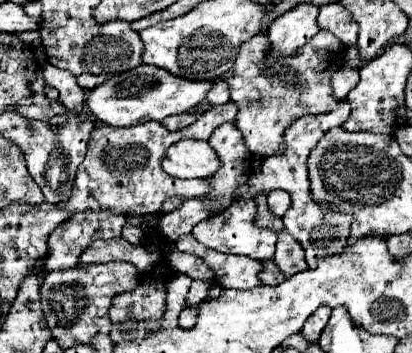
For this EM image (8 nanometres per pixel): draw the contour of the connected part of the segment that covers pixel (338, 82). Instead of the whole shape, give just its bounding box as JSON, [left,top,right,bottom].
[331,66,358,99]

